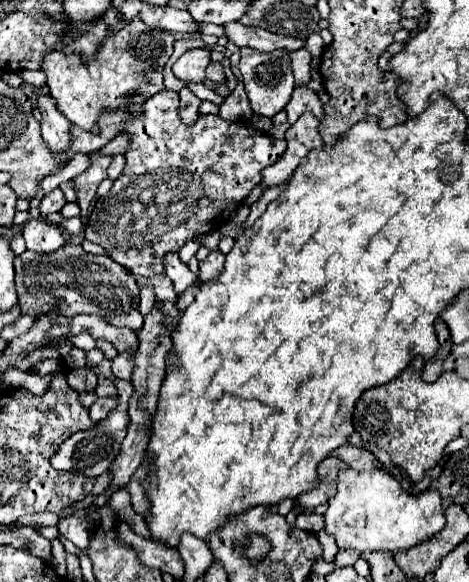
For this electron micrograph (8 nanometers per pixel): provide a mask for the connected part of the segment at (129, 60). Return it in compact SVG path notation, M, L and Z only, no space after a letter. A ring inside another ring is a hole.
M134 17L126 27L120 29L120 33L106 37L88 63L84 63L78 53L66 55L54 49L44 55L42 71L48 77L48 87L52 97L56 97L58 109L74 125L90 131L104 109L124 109L130 103L142 103L158 93L158 87L164 87L162 69L172 55L172 45L172 33L152 29Z

